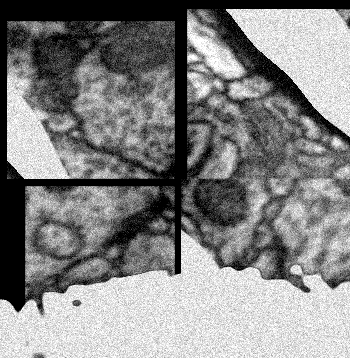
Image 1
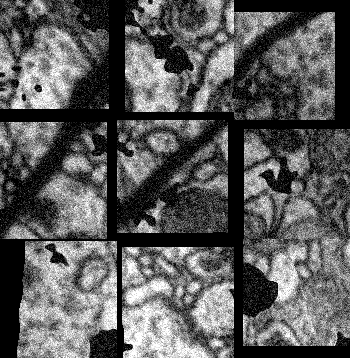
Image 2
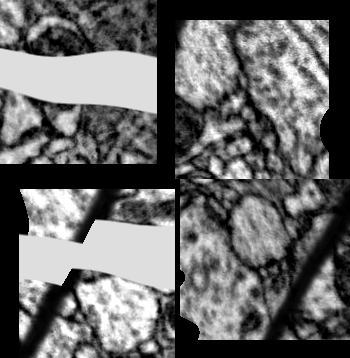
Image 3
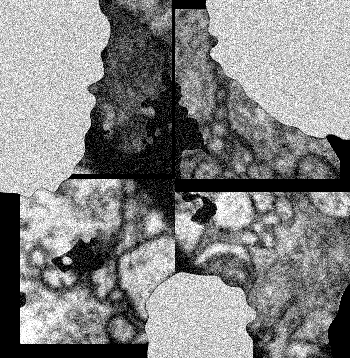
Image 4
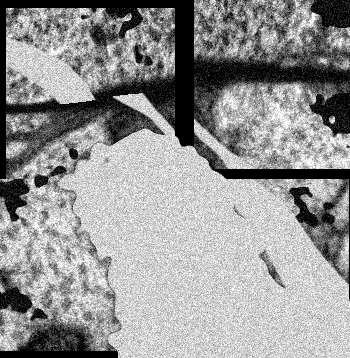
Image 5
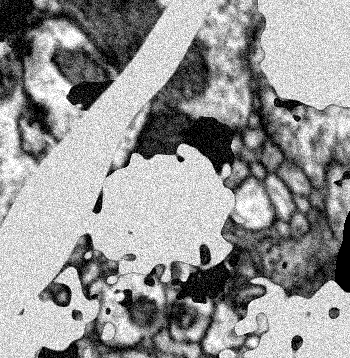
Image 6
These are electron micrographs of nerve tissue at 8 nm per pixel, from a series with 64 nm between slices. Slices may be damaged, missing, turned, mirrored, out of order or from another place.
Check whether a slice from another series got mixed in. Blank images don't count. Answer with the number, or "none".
5

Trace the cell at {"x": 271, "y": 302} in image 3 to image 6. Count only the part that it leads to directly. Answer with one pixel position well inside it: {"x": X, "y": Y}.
{"x": 7, "y": 97}

